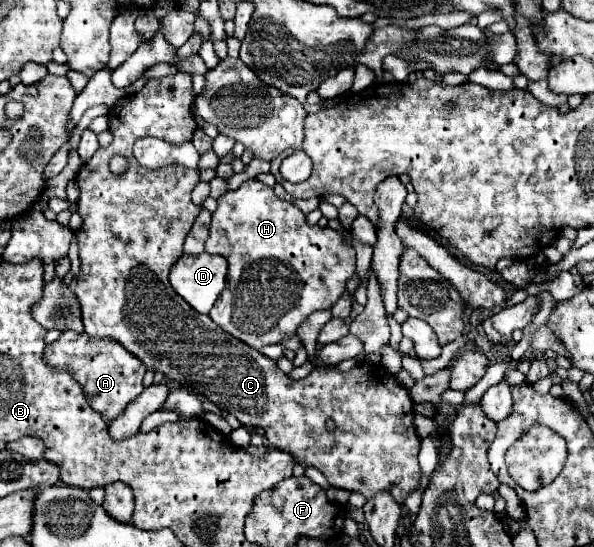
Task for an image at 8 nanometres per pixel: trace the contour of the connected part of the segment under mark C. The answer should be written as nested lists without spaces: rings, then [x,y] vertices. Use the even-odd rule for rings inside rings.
[[[177,72],[173,76],[165,76],[165,78],[151,78],[139,92],[135,94],[129,94],[125,98],[121,98],[115,106],[109,108],[109,132],[113,134],[113,142],[107,146],[107,148],[101,148],[95,152],[95,156],[81,166],[79,174],[77,174],[77,184],[79,184],[79,190],[81,190],[81,196],[79,196],[79,214],[83,218],[83,226],[77,230],[77,240],[79,240],[79,258],[81,258],[81,272],[77,276],[77,284],[75,284],[75,294],[81,302],[81,310],[83,310],[83,324],[85,324],[85,332],[89,336],[97,336],[97,338],[113,338],[117,340],[119,344],[123,344],[129,352],[133,352],[141,362],[145,362],[147,368],[151,370],[159,370],[163,372],[169,380],[177,380],[181,384],[187,384],[187,388],[195,394],[201,394],[205,398],[209,398],[213,404],[217,404],[219,408],[225,408],[227,412],[231,412],[243,426],[247,428],[263,428],[265,430],[265,436],[269,438],[269,444],[273,448],[279,448],[279,450],[285,450],[285,452],[291,452],[295,456],[295,460],[303,466],[303,468],[317,468],[319,472],[325,474],[325,478],[329,480],[329,484],[337,484],[337,488],[343,488],[343,490],[349,490],[349,492],[361,492],[365,498],[373,498],[377,492],[389,492],[397,504],[401,504],[405,500],[407,494],[411,494],[417,484],[419,484],[419,478],[421,478],[421,470],[419,470],[419,462],[417,462],[417,454],[419,454],[419,446],[421,446],[421,440],[415,432],[415,426],[413,426],[413,400],[409,396],[409,392],[397,382],[397,378],[393,374],[389,374],[385,368],[381,368],[379,364],[371,364],[371,362],[361,362],[357,366],[353,366],[349,372],[339,372],[337,368],[316,367],[301,380],[291,380],[287,374],[283,374],[275,362],[267,356],[263,356],[259,350],[253,350],[249,348],[247,344],[235,340],[233,336],[229,336],[221,326],[217,326],[209,316],[205,314],[199,314],[199,312],[193,312],[193,308],[189,308],[189,304],[185,304],[185,300],[181,300],[181,296],[177,296],[177,292],[173,292],[171,284],[169,284],[169,268],[177,262],[177,256],[183,254],[183,242],[185,242],[185,236],[189,232],[189,228],[193,226],[197,214],[201,212],[201,206],[195,206],[191,202],[191,190],[199,184],[199,170],[195,168],[185,168],[181,164],[169,164],[169,166],[163,166],[163,168],[157,168],[157,170],[149,170],[149,168],[143,168],[139,166],[139,162],[135,160],[135,156],[131,154],[133,150],[133,144],[137,138],[145,138],[145,136],[155,136],[155,138],[161,138],[169,144],[183,144],[183,142],[189,142],[197,130],[197,122],[195,122],[195,116],[191,112],[191,106],[193,106],[193,100],[195,100],[195,92],[193,92],[193,84],[191,84],[191,76],[189,74],[183,74],[183,72]],[[115,154],[125,154],[127,160],[129,160],[129,170],[121,176],[113,176],[109,172],[109,160],[111,156]],[[327,420],[333,420],[335,422],[335,430],[327,430],[325,424]]]

